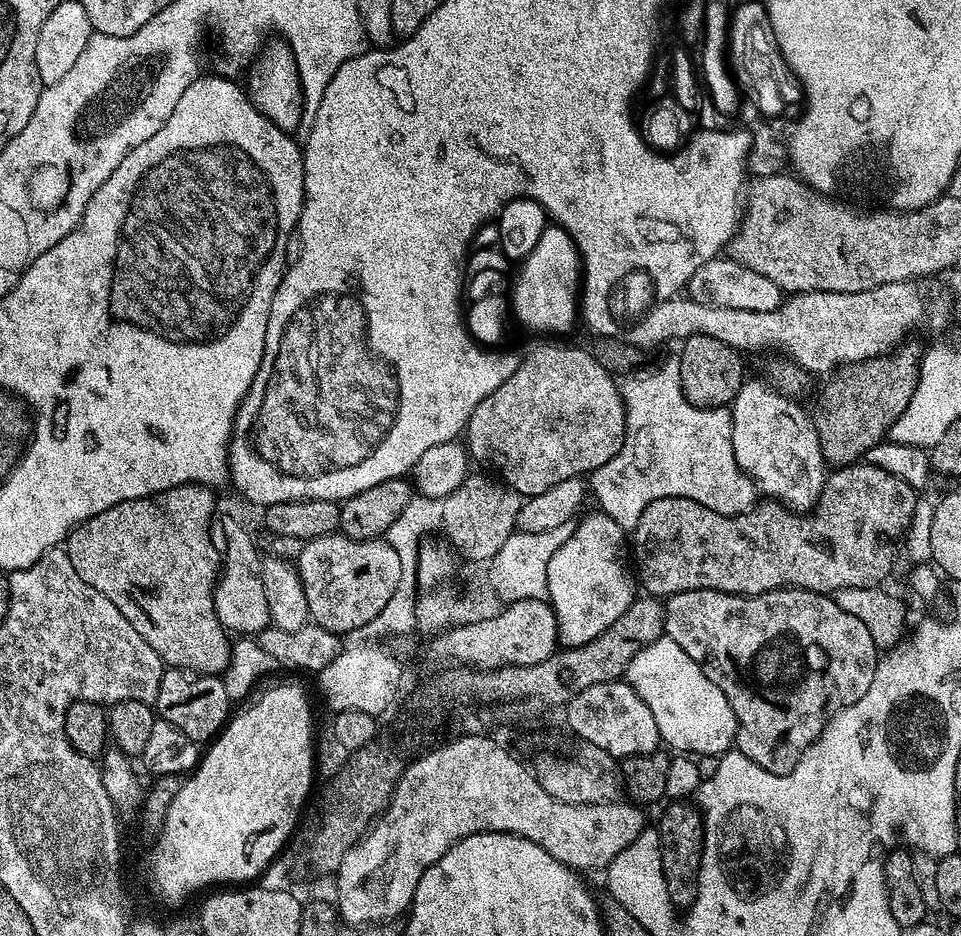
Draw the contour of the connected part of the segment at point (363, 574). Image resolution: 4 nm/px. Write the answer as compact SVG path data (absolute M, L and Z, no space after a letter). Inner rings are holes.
M333 534L303 541L299 548L300 557L294 560L294 567L300 573L308 614L311 623L326 631L347 634L374 622L374 618L382 614L386 602L394 598L394 590L398 590L398 582L402 578L402 562L387 539L355 540L343 534Z

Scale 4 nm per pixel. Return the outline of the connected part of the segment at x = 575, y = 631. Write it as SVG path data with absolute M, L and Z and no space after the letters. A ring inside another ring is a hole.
M593 510L589 516L583 516L579 517L578 523L569 531L566 542L562 542L562 546L558 546L558 550L554 550L554 554L550 558L550 566L546 570L547 601L552 605L556 615L556 634L559 643L565 649L577 648L598 638L598 634L602 634L602 630L606 630L614 622L618 622L618 618L622 618L622 614L626 614L626 610L634 599L633 577L630 572L630 577L628 577L628 572L624 569L623 562L620 561L620 547L623 544L625 547L626 544L625 529L620 528L618 522L614 522L614 518L610 518L599 510Z

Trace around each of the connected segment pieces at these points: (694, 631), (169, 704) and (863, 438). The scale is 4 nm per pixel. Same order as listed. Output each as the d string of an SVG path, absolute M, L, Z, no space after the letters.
M703 588L686 590L663 601L664 635L669 636L726 694L730 710L736 719L735 751L767 772L788 772L802 758L802 754L822 734L833 714L846 706L854 706L870 682L878 649L865 623L846 613L831 595L811 592L805 588L775 588L757 596L735 596Z
M168 668L158 687L154 711L159 719L176 727L188 740L211 741L230 719L230 701L226 686L219 675L203 676L201 672L187 672L184 668Z
M901 346L887 356L849 364L831 377L833 380L816 400L816 409L810 412L826 465L843 466L863 461L870 449L887 437L902 410L906 410L920 377L922 359L919 351L916 353L908 347Z

